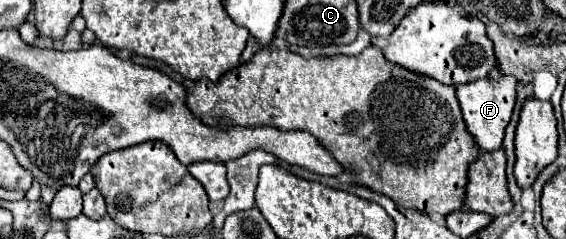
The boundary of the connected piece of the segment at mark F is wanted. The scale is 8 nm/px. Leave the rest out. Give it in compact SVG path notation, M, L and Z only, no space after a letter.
M502 76L500 80L474 80L468 84L460 84L456 86L456 98L460 102L460 110L462 110L462 118L466 124L466 130L472 134L476 146L480 150L492 152L498 150L502 146L502 138L504 138L504 130L510 122L512 110L514 110L514 102L516 102L516 80Z

